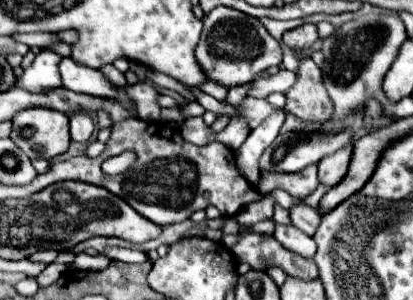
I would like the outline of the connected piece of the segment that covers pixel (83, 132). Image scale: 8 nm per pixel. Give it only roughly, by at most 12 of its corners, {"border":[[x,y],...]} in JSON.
{"border":[[83,110],[69,116],[71,140],[87,142],[95,130]]}

